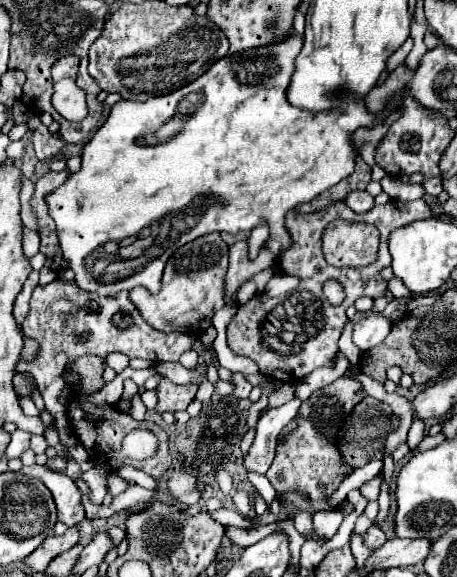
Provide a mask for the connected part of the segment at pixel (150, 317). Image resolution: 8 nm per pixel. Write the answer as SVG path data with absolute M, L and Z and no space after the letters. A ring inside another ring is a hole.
M219 233L199 237L181 249L177 249L165 265L163 287L157 295L151 295L143 287L135 287L129 297L139 309L141 317L157 331L163 333L203 333L215 315L223 307L223 277L227 273L229 247Z

